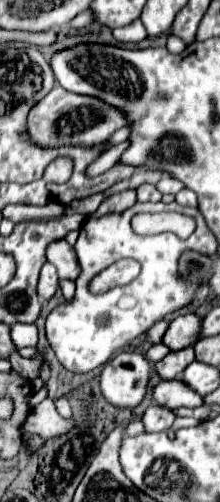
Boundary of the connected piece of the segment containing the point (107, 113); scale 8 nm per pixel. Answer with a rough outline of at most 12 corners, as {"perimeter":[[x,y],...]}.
{"perimeter":[[56,84],[30,110],[42,148],[94,148],[126,118]]}

